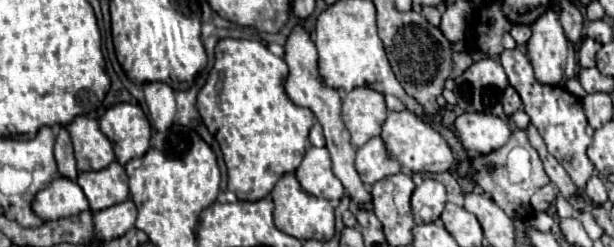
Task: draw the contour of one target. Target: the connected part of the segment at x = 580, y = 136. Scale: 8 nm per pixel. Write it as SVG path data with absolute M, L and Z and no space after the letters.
M518 48L504 50L500 56L500 64L504 66L504 70L508 74L510 86L514 86L516 92L520 94L522 104L524 104L524 112L530 116L532 124L538 128L540 136L544 138L548 152L564 166L564 170L572 178L572 182L576 186L574 196L580 196L586 188L586 182L594 176L594 164L586 156L586 148L590 146L592 138L586 134L588 122L586 122L586 116L582 110L582 100L560 86L552 88L552 86L538 84L526 54L522 54Z

